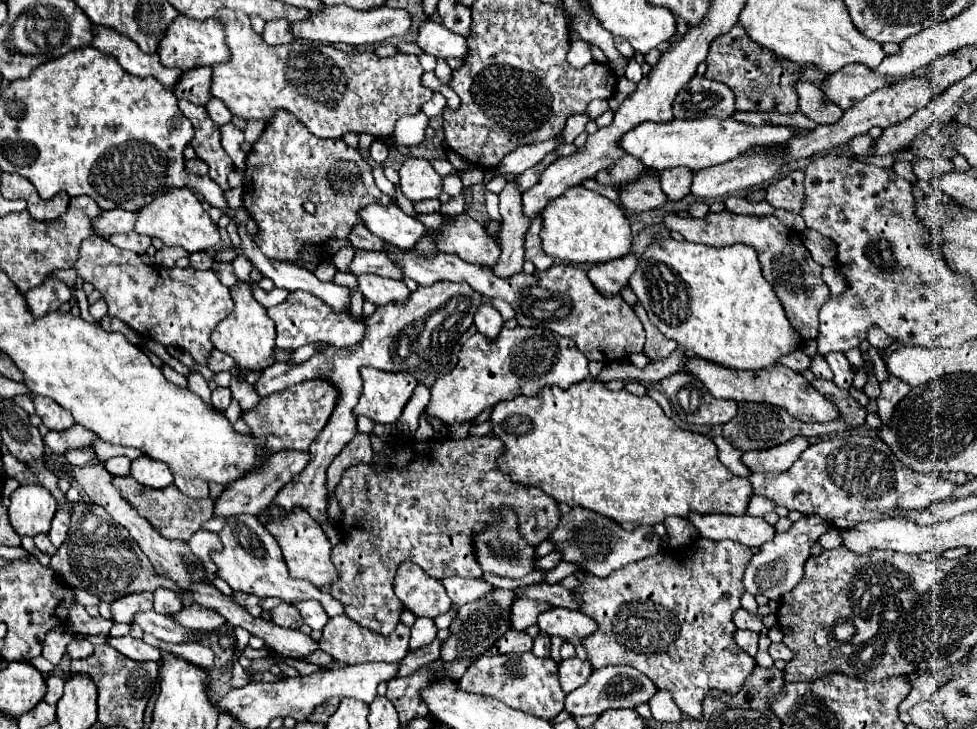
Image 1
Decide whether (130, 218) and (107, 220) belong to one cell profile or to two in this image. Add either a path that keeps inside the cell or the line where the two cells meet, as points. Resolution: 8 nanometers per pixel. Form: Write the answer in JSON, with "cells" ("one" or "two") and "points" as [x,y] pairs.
{"cells":"one","points":[[118,224]]}

